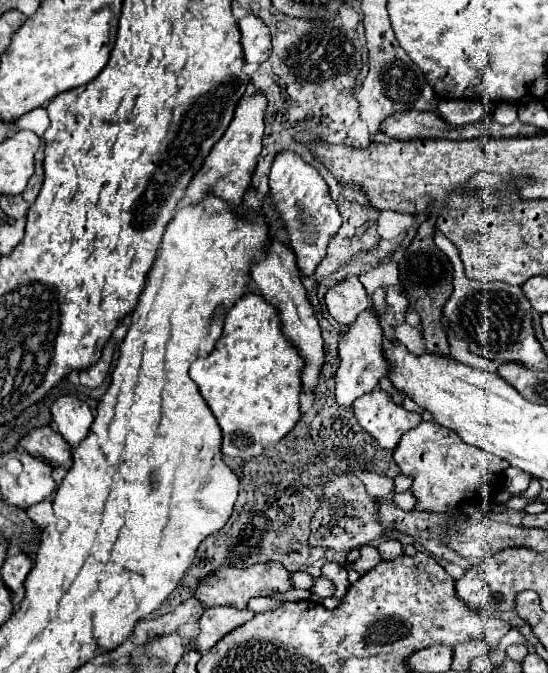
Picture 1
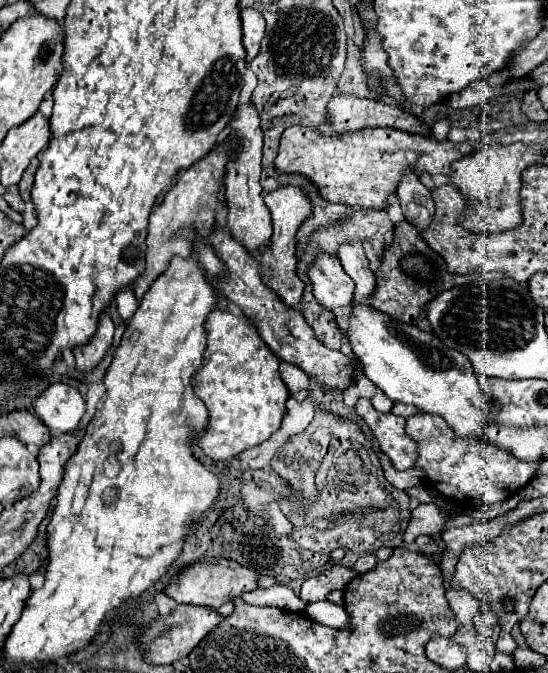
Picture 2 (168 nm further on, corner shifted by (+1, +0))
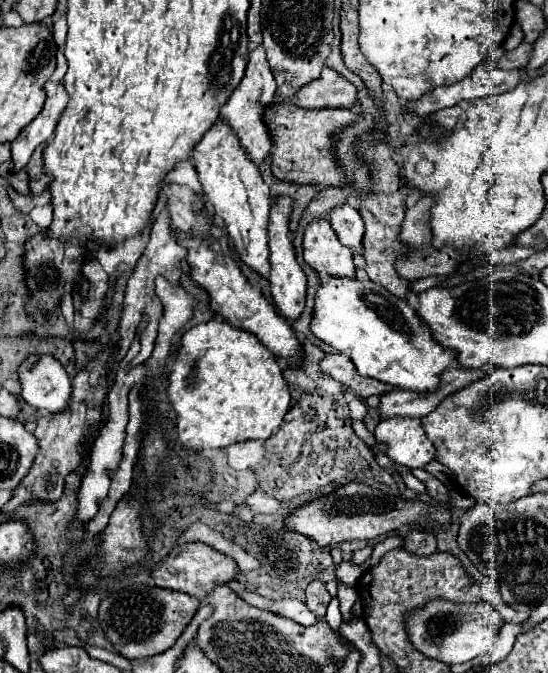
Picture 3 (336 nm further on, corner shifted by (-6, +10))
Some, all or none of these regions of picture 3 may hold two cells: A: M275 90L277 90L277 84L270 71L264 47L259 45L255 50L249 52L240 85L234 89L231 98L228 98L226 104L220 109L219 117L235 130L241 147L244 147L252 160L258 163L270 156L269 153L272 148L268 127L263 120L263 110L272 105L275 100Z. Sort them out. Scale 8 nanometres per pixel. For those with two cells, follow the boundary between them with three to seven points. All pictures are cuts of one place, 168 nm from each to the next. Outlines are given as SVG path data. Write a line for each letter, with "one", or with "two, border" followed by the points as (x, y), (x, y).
A: one

